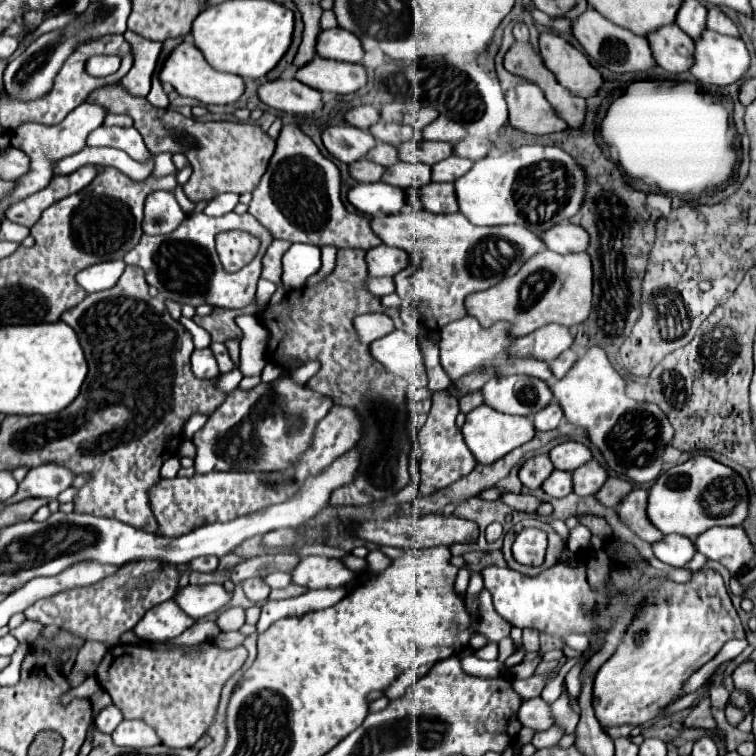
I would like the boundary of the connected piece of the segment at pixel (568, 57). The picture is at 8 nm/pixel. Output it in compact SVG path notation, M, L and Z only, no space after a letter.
M541 32L539 54L545 66L555 74L557 82L573 92L573 96L591 98L601 88L601 74L589 64L587 56L565 38L551 32Z

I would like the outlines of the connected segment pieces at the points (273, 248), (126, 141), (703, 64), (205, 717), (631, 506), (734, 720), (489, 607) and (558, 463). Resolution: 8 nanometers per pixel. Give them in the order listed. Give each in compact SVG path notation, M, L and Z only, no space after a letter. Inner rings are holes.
M273 240L273 244L267 248L265 256L263 256L263 272L261 278L279 284L281 282L281 258L283 254L289 250L289 242L287 240Z
M97 128L89 134L87 146L109 146L109 148L119 148L125 150L133 160L137 162L147 162L149 150L145 148L141 134L135 128Z
M703 30L695 42L693 64L689 72L699 84L727 86L737 82L751 64L751 56L741 38Z
M201 642L197 652L185 650L153 650L147 646L117 644L103 656L97 679L108 686L108 693L124 718L149 722L161 742L169 748L193 746L215 722L223 684L245 664L247 650L243 646L225 650L211 642Z
M633 488L617 506L617 516L619 520L631 530L635 532L641 540L645 542L653 542L653 540L661 540L661 534L657 532L657 528L653 528L649 524L649 520L645 520L645 498L647 492L641 488Z
M731 700L727 702L727 710L725 710L725 716L727 716L727 720L729 720L729 724L731 726L737 726L743 718L745 718L745 712L741 710L741 708L737 708Z
M487 588L479 596L479 610L481 610L481 618L471 622L473 632L485 634L491 642L499 642L509 636L511 624L495 612L493 602L491 602L491 592Z
M563 442L557 444L551 452L549 452L551 462L555 464L557 470L565 470L571 472L573 468L579 468L581 464L585 464L587 460L591 460L591 450L585 444L579 442Z

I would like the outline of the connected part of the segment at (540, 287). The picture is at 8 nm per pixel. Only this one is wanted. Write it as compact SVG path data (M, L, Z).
M543 250L531 256L515 276L501 280L485 292L473 292L467 296L465 310L469 316L477 318L483 328L493 326L495 322L509 322L509 336L519 338L553 322L561 326L581 324L591 310L591 288L593 270L585 252L557 254Z

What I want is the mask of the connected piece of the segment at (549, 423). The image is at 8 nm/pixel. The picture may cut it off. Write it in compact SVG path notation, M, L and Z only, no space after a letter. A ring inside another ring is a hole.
M551 402L549 406L545 406L543 410L539 410L533 418L533 424L535 424L535 430L553 430L559 426L559 422L563 420L563 412L559 408L557 402Z

